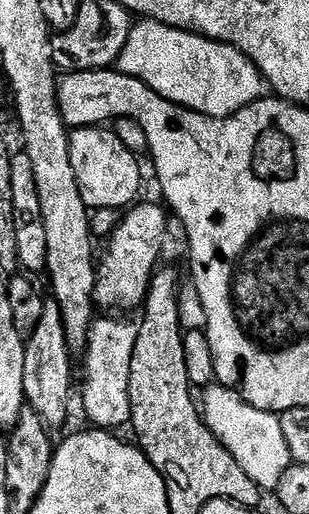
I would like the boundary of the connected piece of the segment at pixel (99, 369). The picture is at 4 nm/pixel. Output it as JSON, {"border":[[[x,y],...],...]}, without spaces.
{"border":[[[105,315],[105,318],[94,320],[89,328],[89,344],[83,350],[85,356],[85,386],[81,389],[81,405],[89,416],[90,426],[106,431],[121,431],[131,422],[131,355],[135,355],[137,325],[129,321],[116,321],[116,316]]]}

